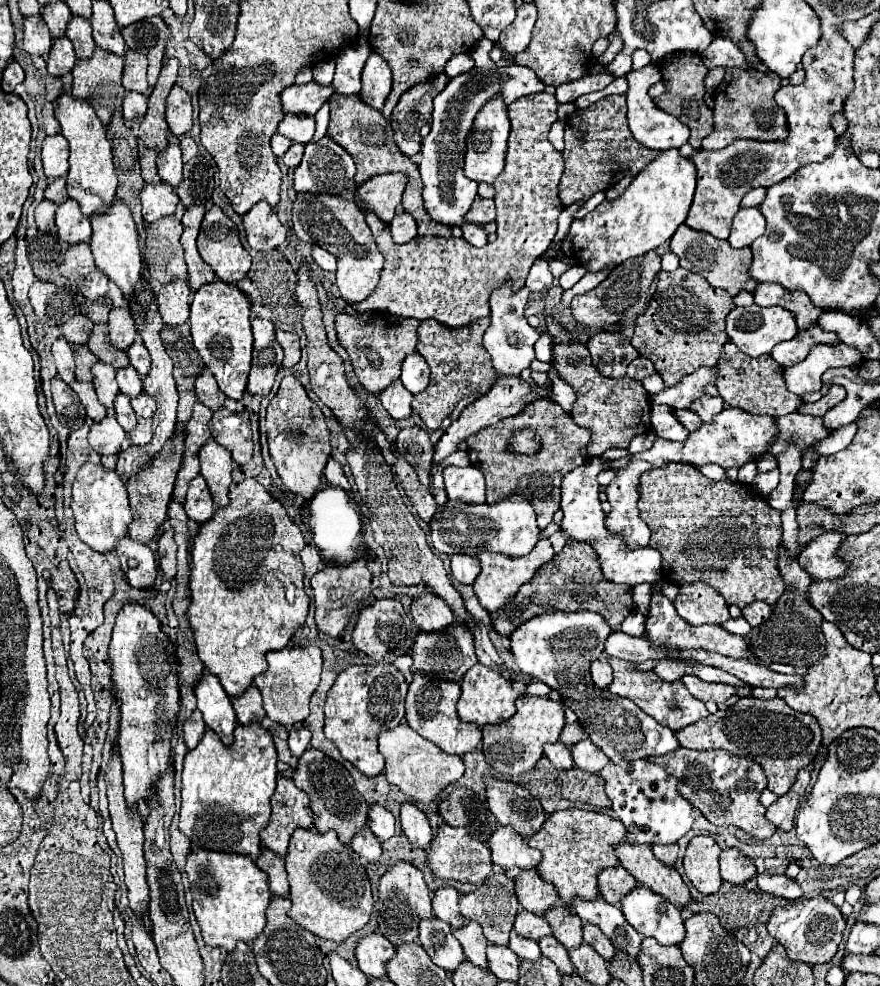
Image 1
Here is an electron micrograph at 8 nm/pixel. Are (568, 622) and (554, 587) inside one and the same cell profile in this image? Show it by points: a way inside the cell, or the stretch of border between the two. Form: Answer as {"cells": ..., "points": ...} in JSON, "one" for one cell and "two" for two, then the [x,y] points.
{"cells":"two","points":[[513,631],[517,630],[518,626],[533,619],[533,617],[561,610],[566,612],[594,611],[599,613],[599,615],[605,618],[612,632]]}

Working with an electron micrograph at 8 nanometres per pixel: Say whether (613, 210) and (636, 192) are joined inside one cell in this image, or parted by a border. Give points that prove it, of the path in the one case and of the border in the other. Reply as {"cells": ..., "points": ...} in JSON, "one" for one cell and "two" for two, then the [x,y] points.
{"cells":"one","points":[[627,205]]}

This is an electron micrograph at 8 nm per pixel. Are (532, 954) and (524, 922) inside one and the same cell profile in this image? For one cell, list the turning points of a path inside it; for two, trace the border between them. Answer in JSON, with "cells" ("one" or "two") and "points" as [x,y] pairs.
{"cells":"two","points":[[513,931],[517,932],[518,936],[530,940],[535,940],[538,942]]}

